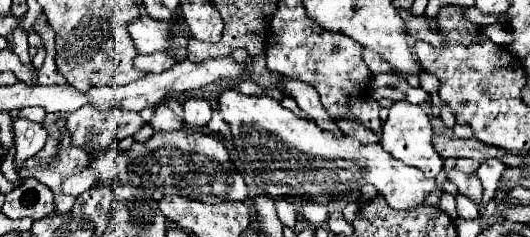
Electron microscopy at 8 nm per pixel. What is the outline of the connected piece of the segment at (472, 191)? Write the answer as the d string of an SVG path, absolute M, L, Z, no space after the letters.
M451 169L447 173L447 181L455 183L459 193L473 199L475 203L481 203L481 195L483 195L483 185L479 181L477 175L467 175L467 173L461 173L457 169Z

